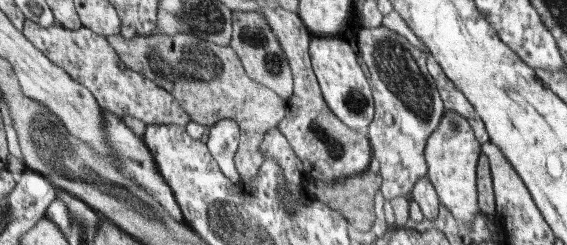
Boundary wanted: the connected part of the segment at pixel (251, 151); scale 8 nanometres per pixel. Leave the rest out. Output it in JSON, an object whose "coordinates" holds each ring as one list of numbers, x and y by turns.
{"coordinates":[[183,32,134,35,133,39,118,34,108,39,134,72,173,93,189,113,190,120,200,125,215,125,222,119,235,120,240,132,239,146,234,153,236,179,245,184,258,177,264,162,260,146,266,133,276,129,285,118,288,104,277,92,248,75,235,49]]}

